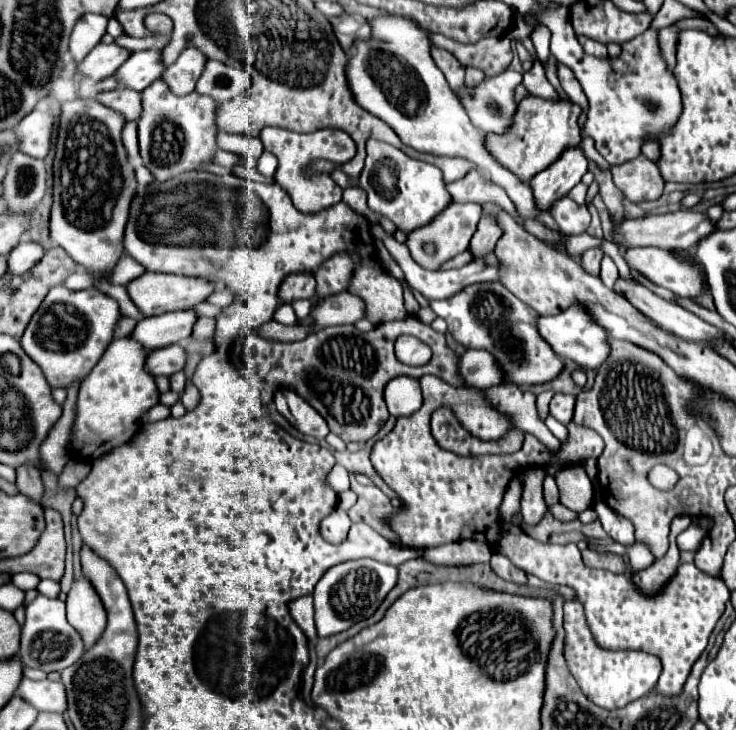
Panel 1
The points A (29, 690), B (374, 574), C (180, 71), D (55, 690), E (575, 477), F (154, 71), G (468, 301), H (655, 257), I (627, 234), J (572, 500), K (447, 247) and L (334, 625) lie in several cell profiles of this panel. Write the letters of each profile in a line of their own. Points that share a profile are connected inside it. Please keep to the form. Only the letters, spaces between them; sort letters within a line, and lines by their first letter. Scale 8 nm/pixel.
A D
B L
C
E J
F
G
H
I
K

